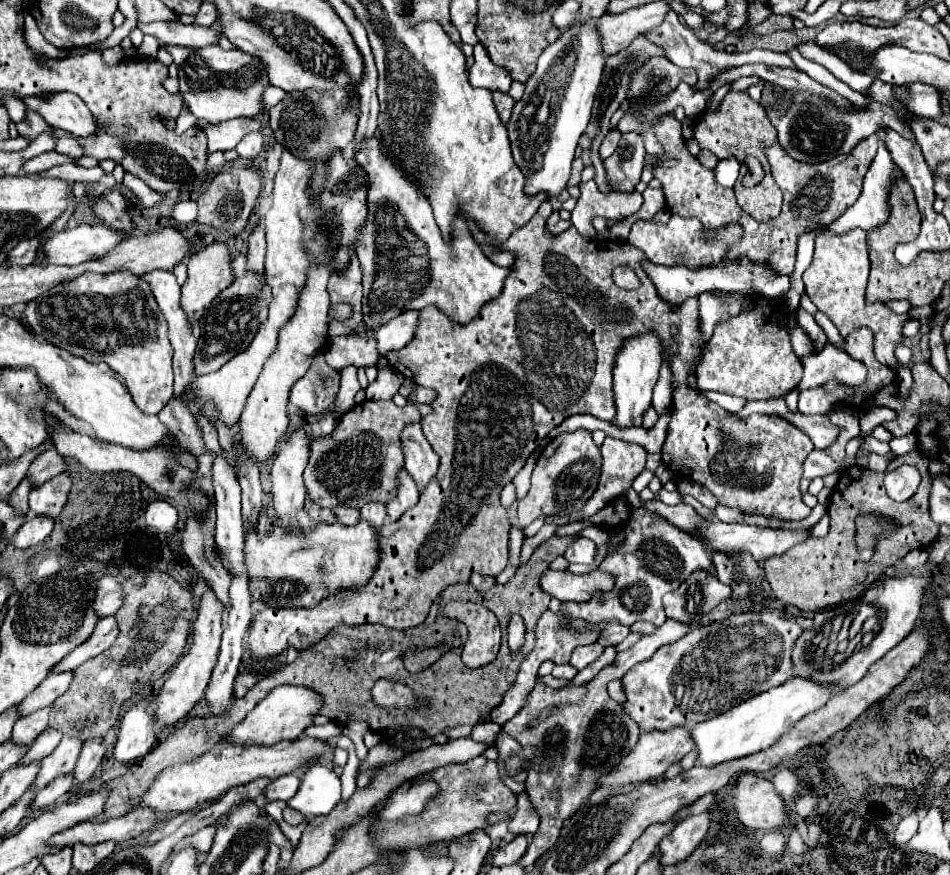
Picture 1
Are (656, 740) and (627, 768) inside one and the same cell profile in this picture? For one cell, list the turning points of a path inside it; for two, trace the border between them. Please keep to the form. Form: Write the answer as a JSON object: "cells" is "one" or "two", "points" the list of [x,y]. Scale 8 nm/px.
{"cells":"one","points":[[638,758]]}

